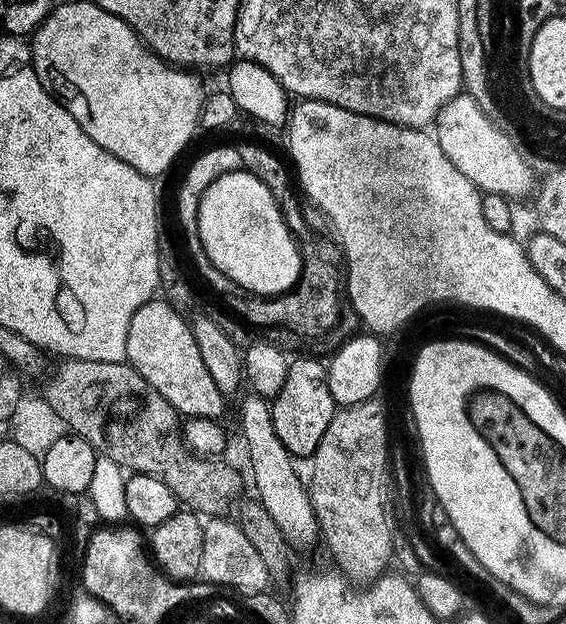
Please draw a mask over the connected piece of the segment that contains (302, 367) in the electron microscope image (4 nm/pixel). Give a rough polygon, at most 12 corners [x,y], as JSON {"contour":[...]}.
{"contour":[[293,357],[272,398],[275,435],[312,458],[339,408],[326,362]]}

